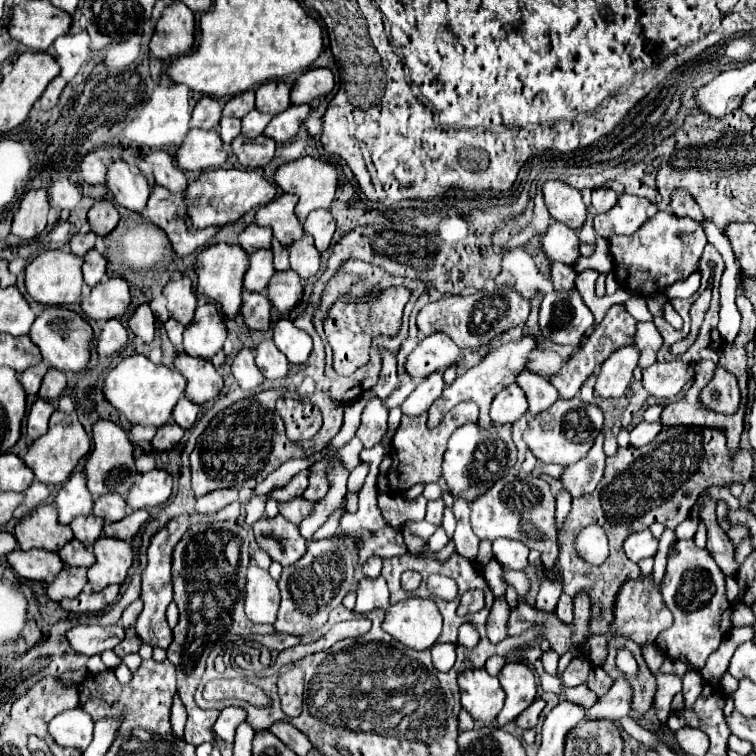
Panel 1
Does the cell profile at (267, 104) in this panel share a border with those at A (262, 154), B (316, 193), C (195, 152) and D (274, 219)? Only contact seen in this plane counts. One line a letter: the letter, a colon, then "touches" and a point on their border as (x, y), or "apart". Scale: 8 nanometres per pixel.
A: apart
B: apart
C: apart
D: apart

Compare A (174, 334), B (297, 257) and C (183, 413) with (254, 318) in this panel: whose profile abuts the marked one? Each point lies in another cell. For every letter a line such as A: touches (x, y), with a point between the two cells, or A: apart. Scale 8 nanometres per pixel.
A: apart
B: apart
C: apart

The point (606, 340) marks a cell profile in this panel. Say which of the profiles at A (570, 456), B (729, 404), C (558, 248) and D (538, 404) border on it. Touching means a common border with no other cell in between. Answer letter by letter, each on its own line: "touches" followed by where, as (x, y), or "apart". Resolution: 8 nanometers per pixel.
A: touches (570, 397)
B: apart
C: apart
D: touches (555, 389)

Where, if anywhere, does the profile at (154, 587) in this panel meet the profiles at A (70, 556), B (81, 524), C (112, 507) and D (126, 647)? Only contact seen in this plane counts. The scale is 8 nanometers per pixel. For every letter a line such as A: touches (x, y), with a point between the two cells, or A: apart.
A: apart
B: apart
C: apart
D: touches (137, 635)

